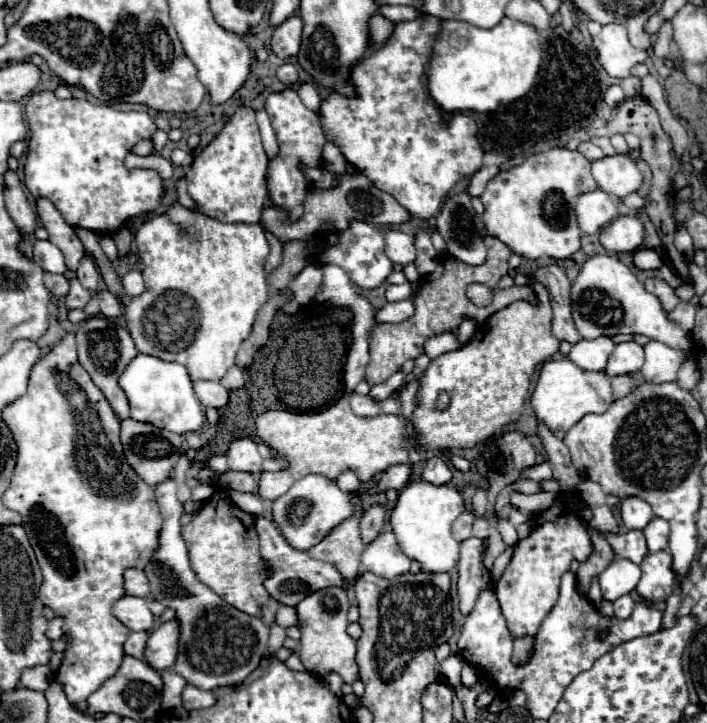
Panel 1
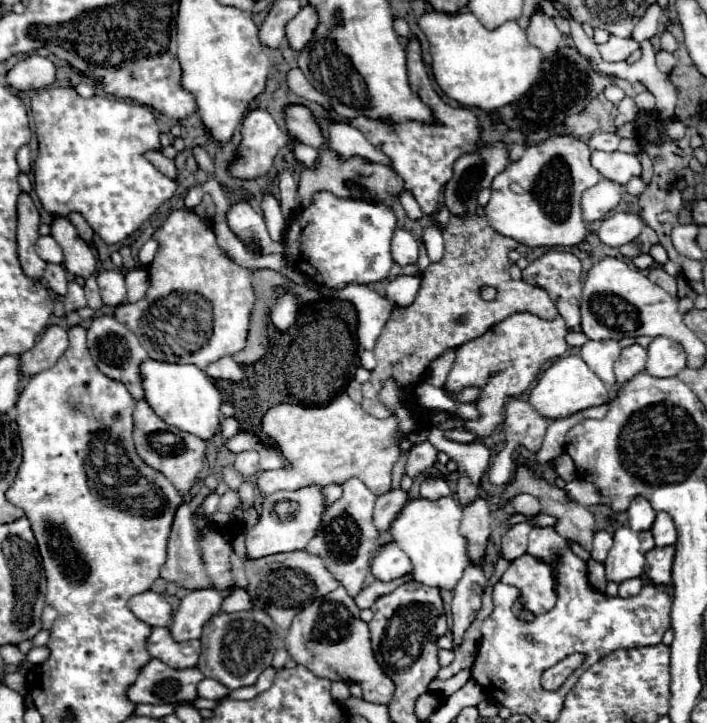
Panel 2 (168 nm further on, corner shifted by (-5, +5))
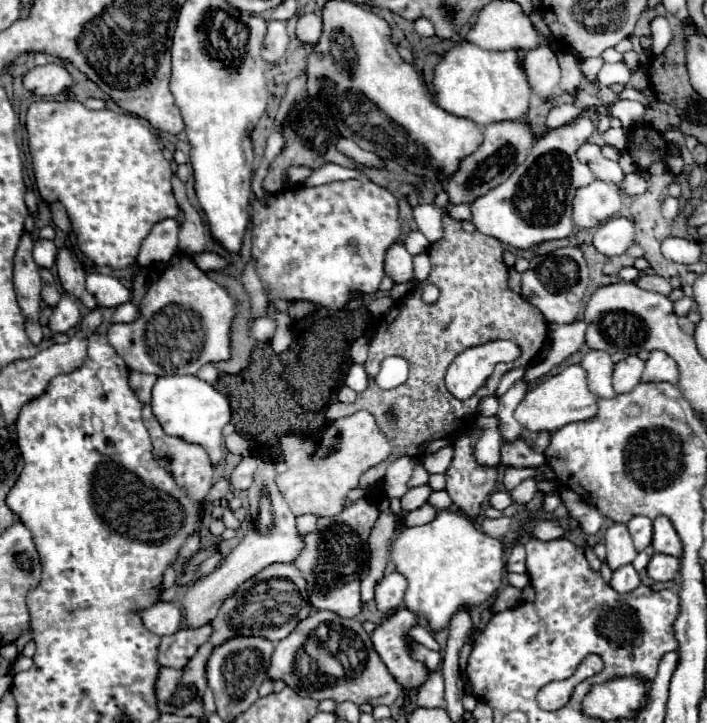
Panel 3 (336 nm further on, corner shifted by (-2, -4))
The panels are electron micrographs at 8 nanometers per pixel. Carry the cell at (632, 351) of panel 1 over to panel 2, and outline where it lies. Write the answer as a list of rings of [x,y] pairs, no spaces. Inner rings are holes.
[[[639,344],[627,346],[621,350],[619,360],[615,362],[615,376],[617,382],[623,384],[627,380],[631,380],[635,374],[645,370],[645,362],[647,362],[647,350],[641,348]]]

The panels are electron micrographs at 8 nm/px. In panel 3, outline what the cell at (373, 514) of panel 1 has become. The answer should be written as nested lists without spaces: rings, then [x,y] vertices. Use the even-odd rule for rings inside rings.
[[[428,485],[422,487],[414,487],[410,489],[400,501],[402,501],[402,513],[410,513],[414,509],[418,509],[420,505],[424,505],[428,501],[428,495],[432,493],[432,489]]]

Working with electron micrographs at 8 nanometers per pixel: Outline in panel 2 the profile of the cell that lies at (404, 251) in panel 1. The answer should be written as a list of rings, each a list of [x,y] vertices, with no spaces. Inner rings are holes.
[[[397,228],[391,240],[391,256],[399,266],[415,264],[419,256],[419,242],[407,230]]]

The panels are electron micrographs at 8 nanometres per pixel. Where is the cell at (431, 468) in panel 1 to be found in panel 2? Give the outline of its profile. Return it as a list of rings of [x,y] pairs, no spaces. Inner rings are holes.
[[[427,478],[421,484],[421,498],[425,498],[425,500],[439,500],[449,494],[451,494],[451,490],[449,490],[447,482],[441,478]]]

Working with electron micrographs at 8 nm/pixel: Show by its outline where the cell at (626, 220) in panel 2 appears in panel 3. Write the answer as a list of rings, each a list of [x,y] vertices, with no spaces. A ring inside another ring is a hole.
[[[612,217],[594,233],[594,247],[606,255],[622,255],[634,243],[634,223],[626,217]]]

